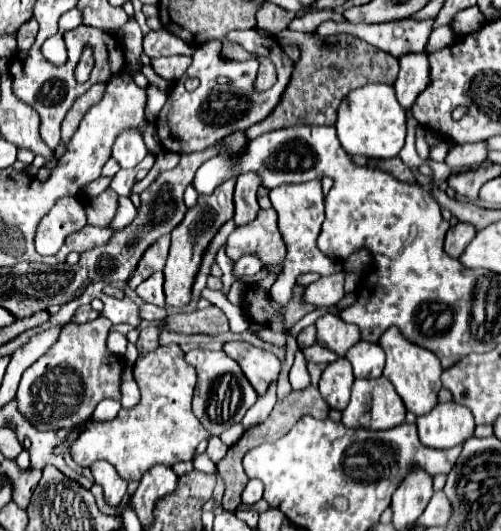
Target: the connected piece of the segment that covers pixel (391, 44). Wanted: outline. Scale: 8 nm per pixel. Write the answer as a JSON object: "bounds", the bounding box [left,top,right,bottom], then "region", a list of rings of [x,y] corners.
{"bounds":[314,19,432,57],"region":[[[432,19],[428,21],[392,21],[392,23],[378,23],[378,25],[352,25],[352,23],[336,23],[336,21],[324,21],[314,31],[320,37],[336,35],[336,33],[350,33],[366,43],[400,57],[404,53],[422,53],[424,45],[428,41],[428,35],[432,31]]]}

